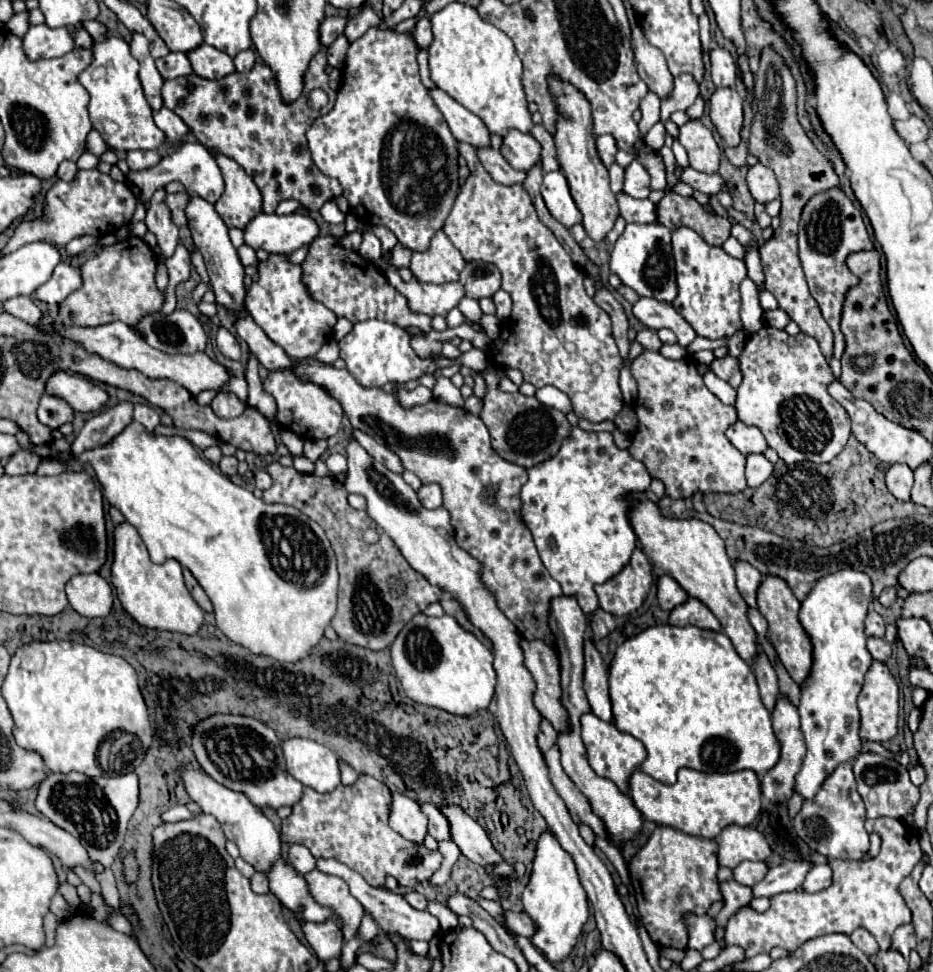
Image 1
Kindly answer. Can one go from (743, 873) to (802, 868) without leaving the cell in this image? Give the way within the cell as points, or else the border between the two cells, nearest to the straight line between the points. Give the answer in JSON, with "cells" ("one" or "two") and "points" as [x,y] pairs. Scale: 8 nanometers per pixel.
{"cells":"two","points":[[752,887],[755,886],[755,884],[761,882],[763,878],[765,878],[767,872],[770,870],[770,866]]}

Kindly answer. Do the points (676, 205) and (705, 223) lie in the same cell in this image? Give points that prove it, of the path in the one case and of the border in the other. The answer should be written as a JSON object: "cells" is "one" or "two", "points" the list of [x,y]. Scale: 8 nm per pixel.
{"cells":"one","points":[[691,210]]}

